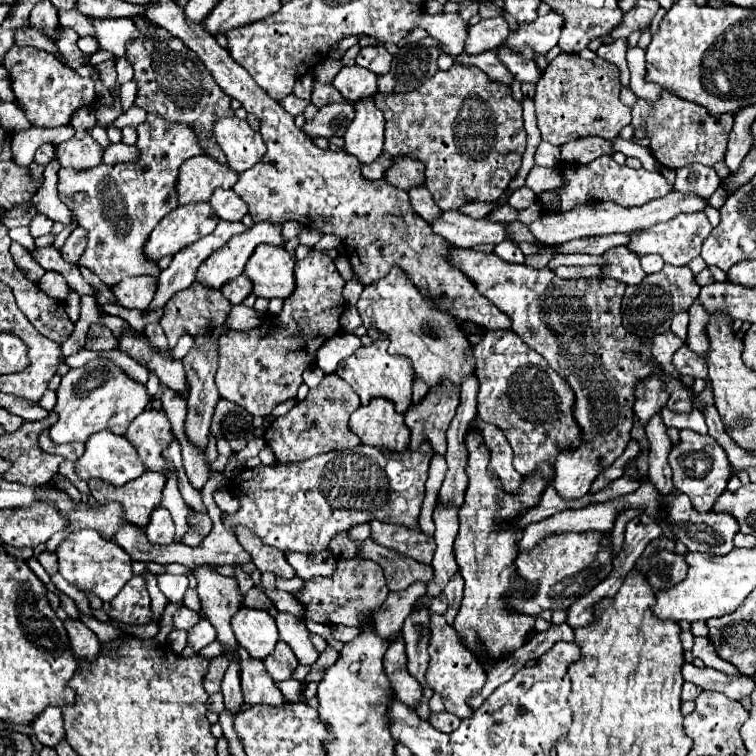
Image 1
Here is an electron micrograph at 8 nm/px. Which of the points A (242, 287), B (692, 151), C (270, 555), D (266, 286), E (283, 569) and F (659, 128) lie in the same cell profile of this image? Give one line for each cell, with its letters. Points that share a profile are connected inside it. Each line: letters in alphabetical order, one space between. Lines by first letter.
A
B F
C E
D

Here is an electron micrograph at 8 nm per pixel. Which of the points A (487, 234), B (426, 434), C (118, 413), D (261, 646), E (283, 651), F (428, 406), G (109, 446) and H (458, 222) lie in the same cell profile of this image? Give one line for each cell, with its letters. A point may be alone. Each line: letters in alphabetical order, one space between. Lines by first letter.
A H
B F
C
D
E
G

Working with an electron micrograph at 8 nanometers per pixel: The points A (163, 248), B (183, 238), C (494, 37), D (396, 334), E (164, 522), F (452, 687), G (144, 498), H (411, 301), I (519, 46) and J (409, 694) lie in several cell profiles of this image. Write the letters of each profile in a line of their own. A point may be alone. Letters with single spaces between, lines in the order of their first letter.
A B
C
D H
E
F
G
I
J

